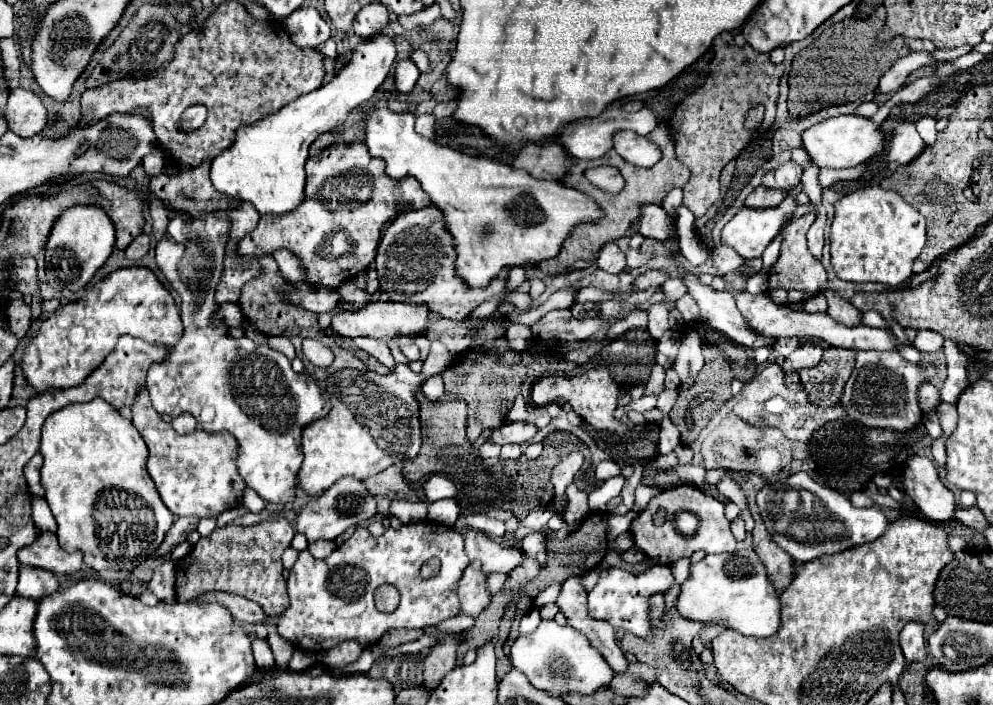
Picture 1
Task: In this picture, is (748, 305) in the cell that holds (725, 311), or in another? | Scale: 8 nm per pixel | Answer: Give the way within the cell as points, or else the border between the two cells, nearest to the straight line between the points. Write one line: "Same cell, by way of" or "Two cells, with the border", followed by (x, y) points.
Two cells, with the border (734, 296), (737, 309), (745, 318), (749, 329), (759, 335), (766, 335), (776, 339)

